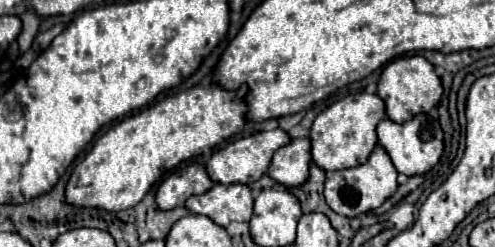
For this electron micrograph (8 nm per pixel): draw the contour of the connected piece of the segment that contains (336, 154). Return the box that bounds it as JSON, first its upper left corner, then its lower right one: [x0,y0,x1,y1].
[312,93,384,171]

